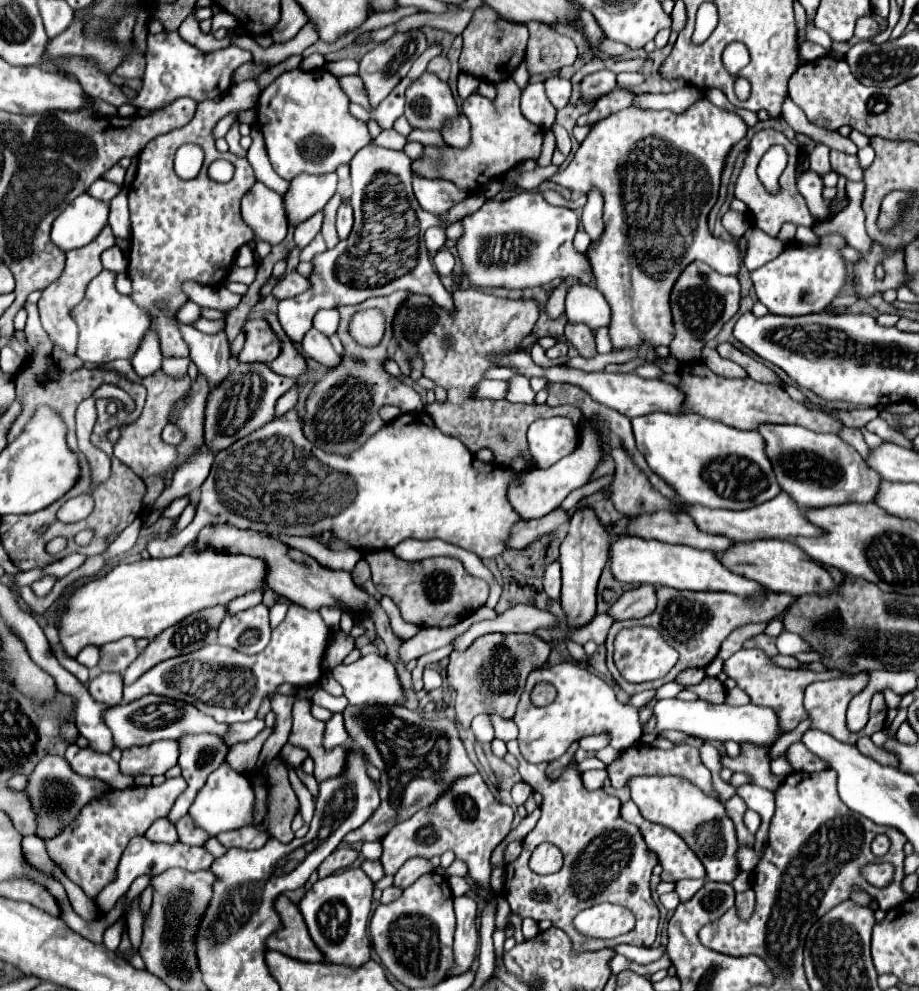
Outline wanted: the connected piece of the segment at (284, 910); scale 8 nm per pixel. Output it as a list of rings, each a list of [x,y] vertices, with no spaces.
[[[280,895],[276,899],[276,911],[280,913],[284,927],[268,937],[268,949],[280,951],[296,961],[326,963],[324,955],[320,955],[320,949],[316,947],[316,943],[312,943],[312,937],[308,935],[308,927],[300,915],[298,905],[294,905],[286,895]]]

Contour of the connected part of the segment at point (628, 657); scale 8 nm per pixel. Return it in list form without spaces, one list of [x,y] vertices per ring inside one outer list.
[[[650,627],[624,629],[618,633],[614,641],[614,663],[622,673],[622,677],[632,683],[660,679],[676,665],[676,661],[678,661],[678,653],[660,637],[656,629],[650,629]]]

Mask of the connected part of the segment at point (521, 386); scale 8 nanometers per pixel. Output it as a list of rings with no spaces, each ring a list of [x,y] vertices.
[[[518,375],[518,377],[510,379],[510,389],[508,389],[506,399],[512,403],[534,403],[536,393],[532,391],[530,381],[524,379],[524,375]]]

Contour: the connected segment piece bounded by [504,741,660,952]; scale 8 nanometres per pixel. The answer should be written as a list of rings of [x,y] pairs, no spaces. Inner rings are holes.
[[[508,741],[508,751],[520,761],[520,775],[536,793],[542,795],[542,817],[538,825],[524,837],[524,851],[514,861],[514,871],[510,879],[506,879],[504,895],[512,907],[512,913],[520,917],[532,917],[536,921],[550,919],[554,927],[560,927],[570,939],[578,952],[592,952],[602,947],[612,947],[616,943],[630,943],[638,947],[650,947],[656,939],[658,931],[658,907],[650,897],[650,875],[654,865],[658,863],[656,855],[648,849],[642,835],[620,819],[620,799],[606,793],[604,789],[588,791],[582,785],[582,773],[578,763],[570,763],[558,779],[550,779],[546,775],[548,763],[532,765],[528,763],[518,749],[518,741]],[[540,843],[554,843],[564,855],[564,867],[554,875],[538,875],[528,867],[530,853]],[[544,891],[548,897],[544,901],[536,901],[534,893]],[[596,903],[616,903],[628,907],[636,917],[636,927],[628,935],[620,935],[616,939],[585,938],[576,927],[572,927],[572,919],[586,907]]]

